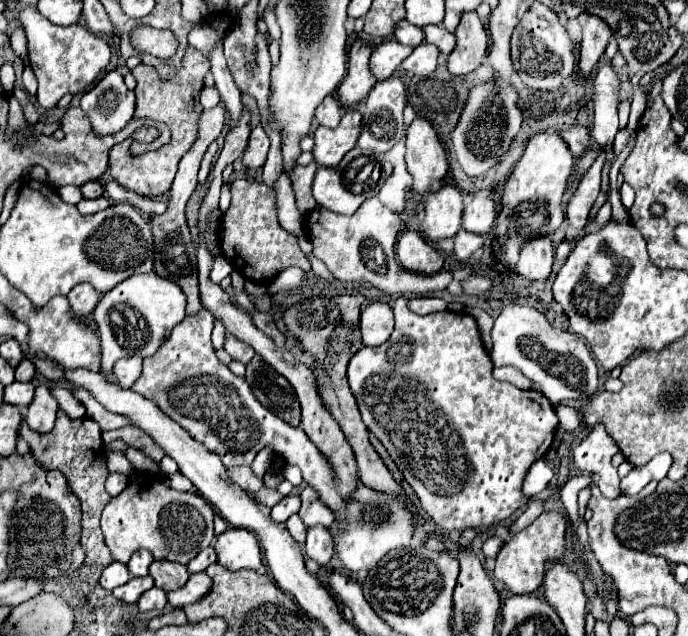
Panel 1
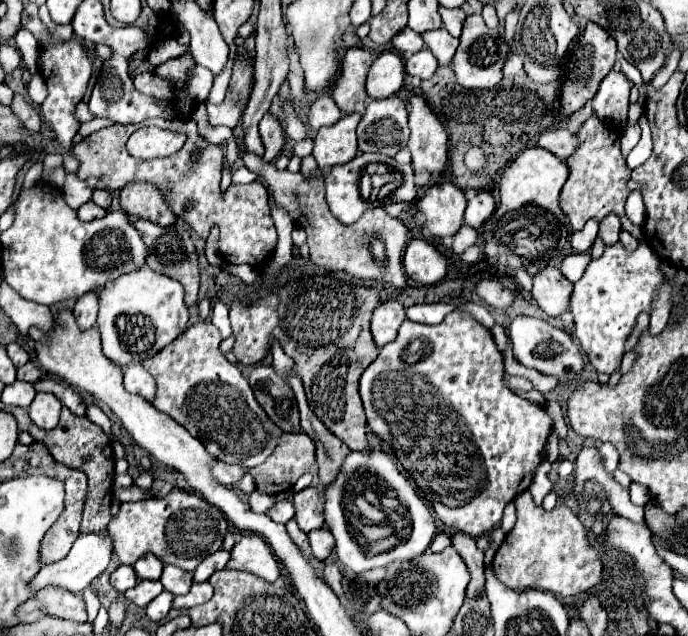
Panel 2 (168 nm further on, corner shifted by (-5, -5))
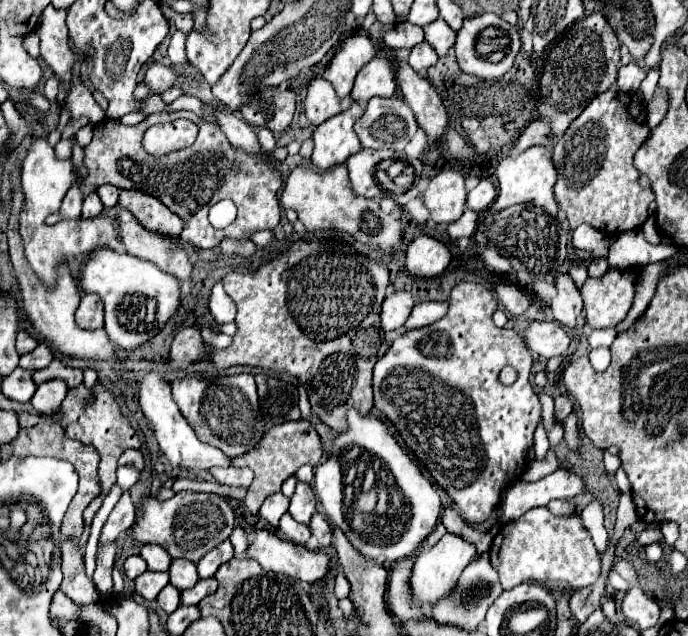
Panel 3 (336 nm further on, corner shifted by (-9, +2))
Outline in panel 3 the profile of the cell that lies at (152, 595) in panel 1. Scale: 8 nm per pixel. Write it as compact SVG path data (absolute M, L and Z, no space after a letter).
M168 583L168 585L158 593L156 603L170 615L172 611L176 611L176 609L180 607L180 591L178 591L174 585Z

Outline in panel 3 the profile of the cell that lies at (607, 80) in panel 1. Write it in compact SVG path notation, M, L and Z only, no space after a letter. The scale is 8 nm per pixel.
M632 61L628 65L622 65L620 71L618 71L618 89L628 91L628 93L636 93L640 83L644 81L646 73L648 71L644 67L640 67L636 61Z

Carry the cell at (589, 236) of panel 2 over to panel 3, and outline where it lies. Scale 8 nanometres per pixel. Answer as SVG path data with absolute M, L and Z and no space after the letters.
M580 225L574 233L572 233L572 243L576 249L580 251L588 251L592 257L606 257L608 255L608 247L610 247L610 239L608 235L604 235L602 231L590 227L590 225Z

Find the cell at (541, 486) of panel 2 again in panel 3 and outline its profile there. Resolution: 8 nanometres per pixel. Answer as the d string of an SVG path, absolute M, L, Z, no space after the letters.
M542 421L538 423L536 431L534 431L534 449L536 449L536 459L542 459L546 455L550 447L550 441L548 441L548 435L546 435L546 429L542 425Z

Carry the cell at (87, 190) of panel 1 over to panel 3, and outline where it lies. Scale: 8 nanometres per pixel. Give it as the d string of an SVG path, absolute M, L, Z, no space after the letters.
M102 185L102 187L96 189L96 193L100 195L102 205L110 209L110 207L114 207L114 205L118 203L118 193L120 193L120 189L114 187L114 185Z

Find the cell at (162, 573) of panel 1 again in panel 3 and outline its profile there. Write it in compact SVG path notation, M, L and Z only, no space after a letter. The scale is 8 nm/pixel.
M174 559L172 565L170 565L170 569L168 569L168 573L170 573L170 583L174 587L178 587L180 591L190 589L198 581L196 565L190 563L190 561L186 561L186 559Z

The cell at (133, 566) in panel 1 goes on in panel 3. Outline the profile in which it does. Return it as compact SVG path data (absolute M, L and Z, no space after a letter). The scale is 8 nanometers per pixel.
M144 545L140 555L146 559L150 571L168 571L172 557L160 545Z

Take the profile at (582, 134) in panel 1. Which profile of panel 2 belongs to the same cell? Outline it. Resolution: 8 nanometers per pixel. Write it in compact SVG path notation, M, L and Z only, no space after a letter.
M548 130L548 132L540 134L538 146L550 150L552 154L556 154L564 160L578 150L578 136L568 130Z

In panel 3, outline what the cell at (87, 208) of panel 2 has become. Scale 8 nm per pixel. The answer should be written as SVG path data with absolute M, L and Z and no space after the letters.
M92 191L92 193L88 193L86 199L84 199L84 205L82 205L82 217L84 217L84 219L96 217L96 215L102 213L102 209L104 209L104 205L102 205L98 193Z

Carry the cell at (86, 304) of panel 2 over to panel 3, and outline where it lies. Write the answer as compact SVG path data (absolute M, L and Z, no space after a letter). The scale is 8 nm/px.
M82 295L80 307L76 311L76 323L82 329L102 329L104 327L104 307L98 295Z

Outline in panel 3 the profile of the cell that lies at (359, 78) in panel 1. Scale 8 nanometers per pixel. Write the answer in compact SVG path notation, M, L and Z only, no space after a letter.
M354 35L344 41L344 45L338 49L338 53L330 61L328 69L324 71L324 79L328 79L334 85L340 99L344 99L352 91L358 71L374 55L376 55L374 45L364 35Z

